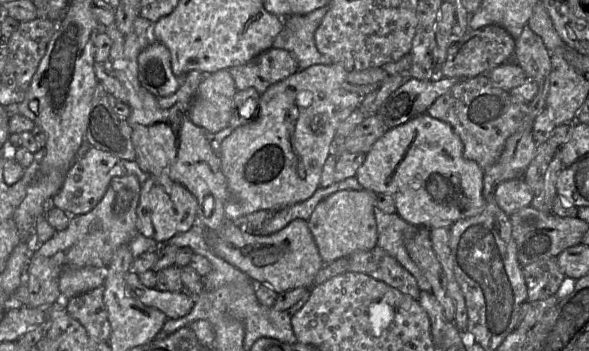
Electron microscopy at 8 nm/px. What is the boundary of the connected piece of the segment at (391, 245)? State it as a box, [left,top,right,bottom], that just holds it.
[374,206,431,292]

